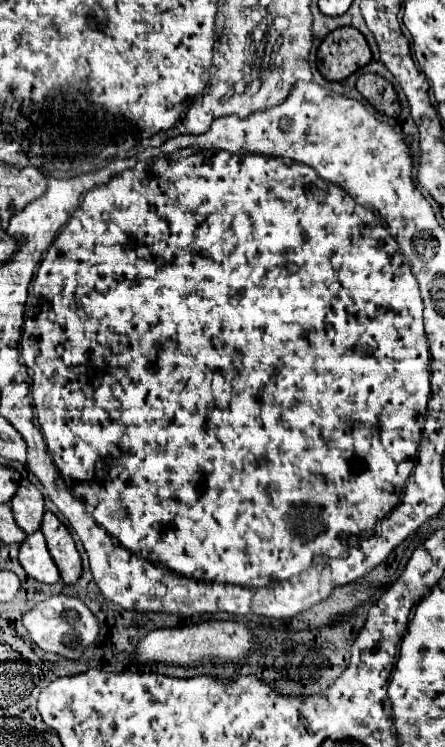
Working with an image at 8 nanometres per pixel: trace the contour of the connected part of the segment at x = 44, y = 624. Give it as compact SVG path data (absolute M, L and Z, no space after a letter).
M51 596L39 602L23 616L23 626L31 634L31 640L45 652L61 654L65 658L79 658L83 650L99 636L99 622L93 612L79 600L69 596Z

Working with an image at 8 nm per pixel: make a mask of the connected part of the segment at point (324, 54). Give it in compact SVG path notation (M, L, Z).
M337 28L317 50L317 66L329 80L345 80L371 60L365 36L357 28Z

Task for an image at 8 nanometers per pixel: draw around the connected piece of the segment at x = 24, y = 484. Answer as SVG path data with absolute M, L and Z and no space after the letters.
M27 478L21 480L11 506L15 522L25 534L33 534L35 530L39 530L43 520L43 494Z

